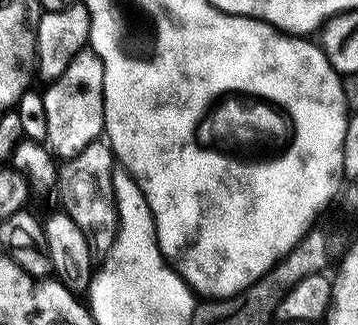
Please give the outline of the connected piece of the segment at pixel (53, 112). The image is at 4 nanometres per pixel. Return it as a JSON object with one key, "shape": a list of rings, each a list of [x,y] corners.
{"shape":[[[92,50],[81,51],[72,57],[68,69],[60,73],[60,77],[54,79],[49,86],[42,91],[42,100],[44,101],[44,113],[48,117],[48,133],[45,142],[49,150],[53,152],[59,160],[65,161],[76,157],[82,149],[88,145],[99,142],[103,138],[104,132],[104,65],[100,57]]]}

